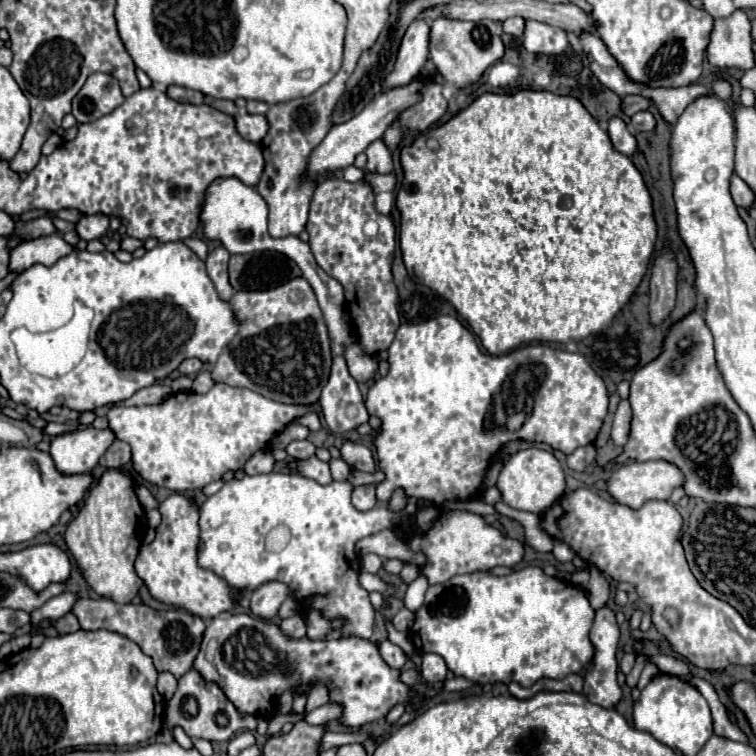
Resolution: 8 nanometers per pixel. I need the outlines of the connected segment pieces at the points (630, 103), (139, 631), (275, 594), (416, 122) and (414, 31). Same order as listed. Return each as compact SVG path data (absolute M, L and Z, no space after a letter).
M626 95L626 97L622 97L622 113L628 115L628 117L632 117L638 111L648 109L648 105L650 105L650 101L640 97L640 95Z
M106 597L78 599L76 605L72 607L72 611L76 613L82 629L92 629L92 631L106 629L106 631L114 631L114 633L120 633L120 635L132 639L148 657L152 657L156 671L160 671L160 673L168 671L176 679L192 669L192 661L198 653L202 633L206 629L206 623L200 617L192 617L184 609L158 611L148 605L134 605L134 603L118 605L116 601L110 601Z
M268 581L266 585L260 585L258 589L254 589L250 601L250 609L254 615L262 617L262 619L272 619L280 605L284 603L284 599L288 597L286 593L286 585L282 585L282 581Z
M430 85L424 89L424 99L406 109L400 115L400 121L406 125L408 133L420 133L430 129L446 111L446 99L442 97L442 85Z
M414 21L406 29L406 35L398 51L396 69L386 79L384 89L404 85L422 71L422 67L428 61L428 35L430 35L430 25L426 21Z

